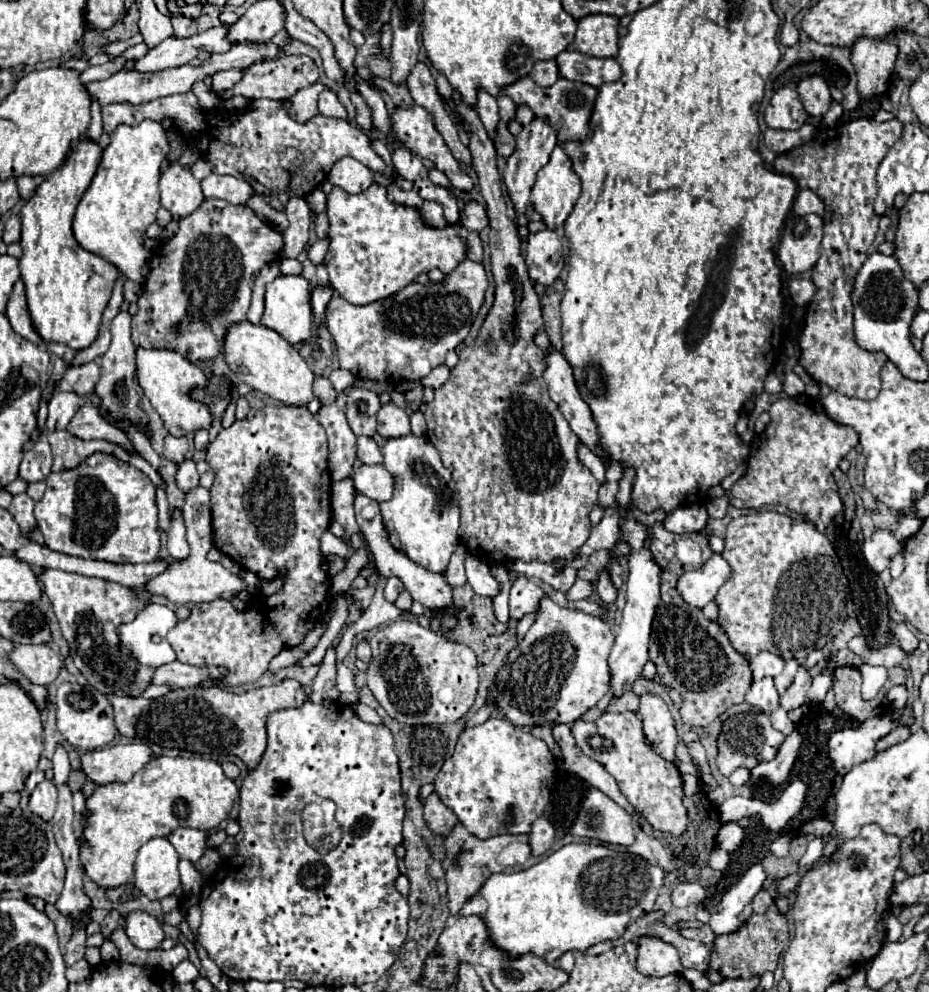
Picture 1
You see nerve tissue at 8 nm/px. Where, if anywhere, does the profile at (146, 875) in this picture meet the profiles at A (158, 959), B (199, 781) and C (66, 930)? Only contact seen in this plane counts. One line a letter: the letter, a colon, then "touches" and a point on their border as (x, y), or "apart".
A: apart
B: touches (137, 852)
C: apart

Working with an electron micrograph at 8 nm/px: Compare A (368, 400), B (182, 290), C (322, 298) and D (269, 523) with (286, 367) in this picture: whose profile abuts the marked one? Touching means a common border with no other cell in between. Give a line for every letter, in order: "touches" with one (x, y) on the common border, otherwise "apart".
A: apart
B: touches (227, 330)
C: apart
D: touches (297, 405)

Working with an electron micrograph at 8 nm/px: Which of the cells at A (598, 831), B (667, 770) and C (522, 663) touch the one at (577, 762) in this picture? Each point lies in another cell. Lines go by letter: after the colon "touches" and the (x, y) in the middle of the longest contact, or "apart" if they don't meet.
A: touches (613, 800)
B: touches (605, 771)
C: touches (558, 721)

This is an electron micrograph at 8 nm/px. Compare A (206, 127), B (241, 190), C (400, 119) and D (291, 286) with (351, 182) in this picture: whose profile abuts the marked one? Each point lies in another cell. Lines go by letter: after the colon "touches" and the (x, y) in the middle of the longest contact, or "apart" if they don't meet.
A: touches (351, 157)
B: apart
C: apart
D: apart

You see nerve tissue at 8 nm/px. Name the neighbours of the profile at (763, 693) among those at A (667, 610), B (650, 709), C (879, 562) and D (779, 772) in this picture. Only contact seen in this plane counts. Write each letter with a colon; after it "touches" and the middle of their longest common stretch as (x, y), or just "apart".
A: touches (748, 691)
B: apart
C: apart
D: apart

